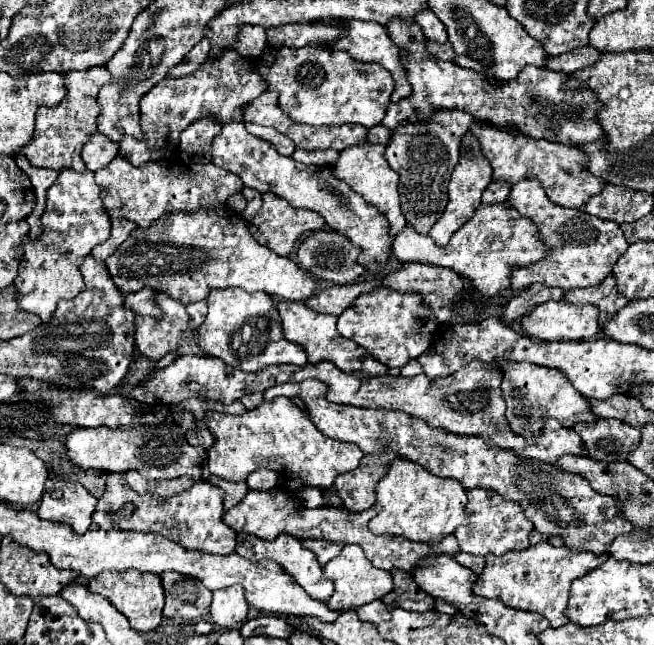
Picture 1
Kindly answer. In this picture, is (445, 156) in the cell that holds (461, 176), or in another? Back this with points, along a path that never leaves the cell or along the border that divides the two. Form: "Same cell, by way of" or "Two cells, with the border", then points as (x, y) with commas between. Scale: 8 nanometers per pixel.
Two cells, with the border (427, 236), (446, 208), (447, 200), (449, 199), (448, 185), (450, 184), (451, 174), (460, 160), (460, 141), (464, 133), (469, 132)

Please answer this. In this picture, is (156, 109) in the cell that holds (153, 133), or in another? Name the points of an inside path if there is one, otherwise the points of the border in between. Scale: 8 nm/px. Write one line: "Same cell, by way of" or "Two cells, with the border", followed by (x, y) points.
Same cell, by way of (146, 121)

